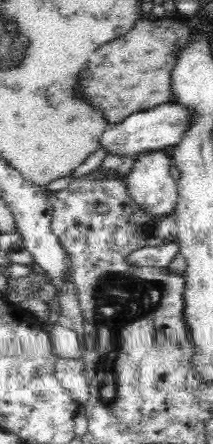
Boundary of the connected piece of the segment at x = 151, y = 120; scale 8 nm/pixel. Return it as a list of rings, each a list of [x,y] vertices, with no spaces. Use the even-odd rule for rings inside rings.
[[[180,103],[159,104],[156,108],[136,112],[122,120],[120,124],[112,124],[106,128],[98,142],[110,155],[128,155],[135,157],[146,151],[157,151],[178,144],[186,130],[190,128],[191,112]]]

